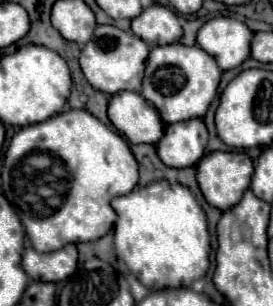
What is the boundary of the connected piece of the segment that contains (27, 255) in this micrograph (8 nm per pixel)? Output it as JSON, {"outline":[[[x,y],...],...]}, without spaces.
{"outline":[[[66,245],[52,253],[38,253],[27,248],[22,255],[22,267],[27,275],[36,281],[58,283],[72,275],[78,265],[76,245]]]}

